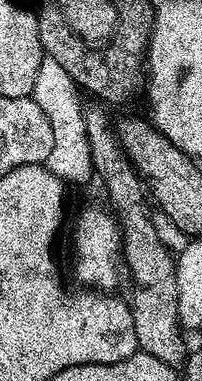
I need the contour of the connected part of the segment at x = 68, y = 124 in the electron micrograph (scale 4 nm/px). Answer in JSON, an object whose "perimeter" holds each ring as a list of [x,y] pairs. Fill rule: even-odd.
{"perimeter":[[[44,56],[36,76],[35,87],[31,94],[47,115],[51,126],[52,147],[44,165],[46,169],[61,180],[72,183],[87,183],[93,179],[93,160],[90,157],[90,139],[86,131],[84,106],[79,103],[80,92],[67,71],[55,59]]]}

